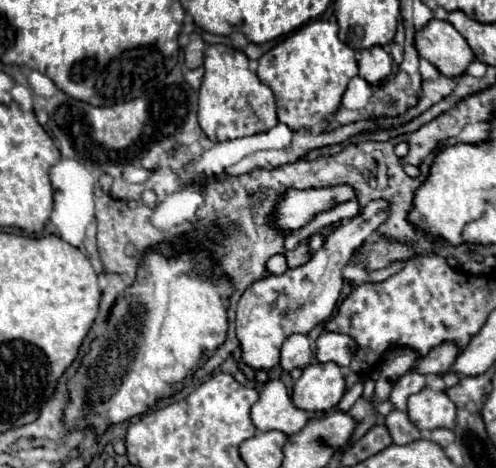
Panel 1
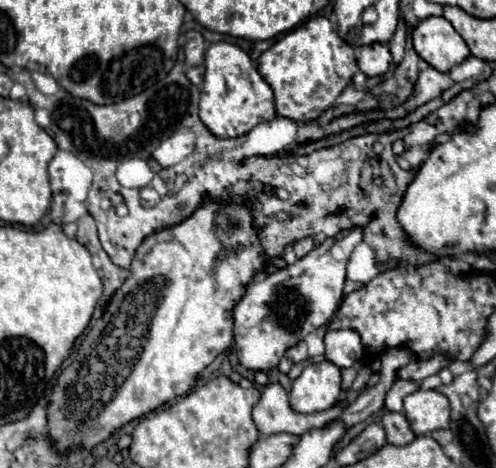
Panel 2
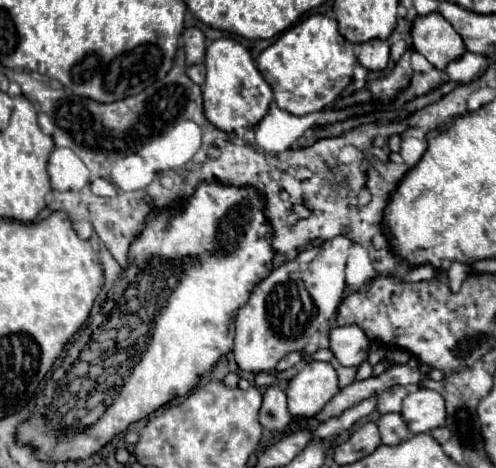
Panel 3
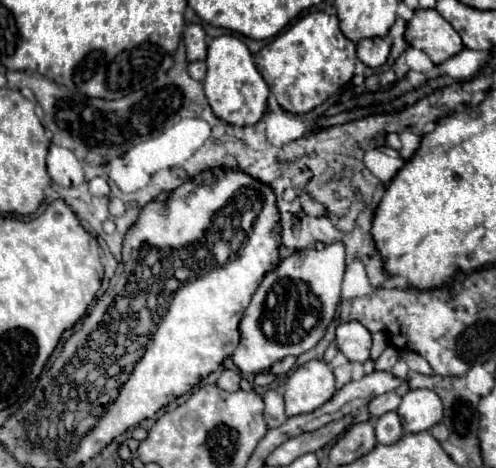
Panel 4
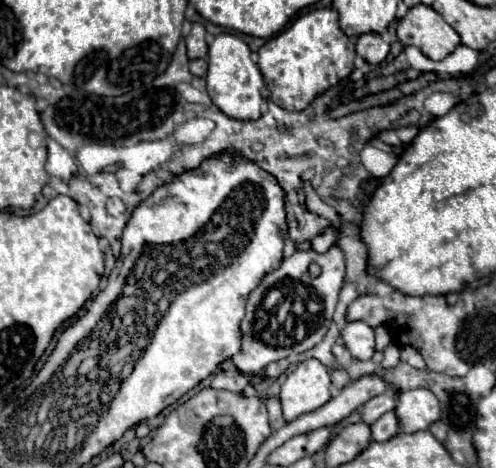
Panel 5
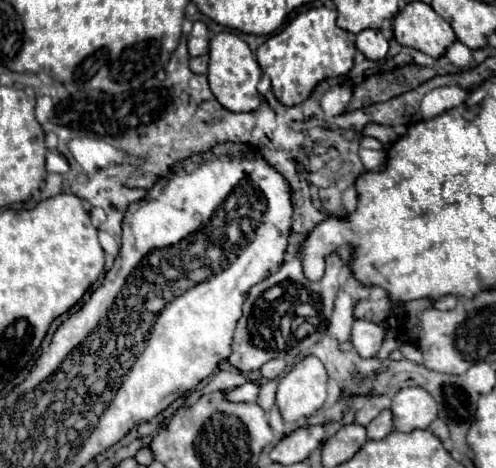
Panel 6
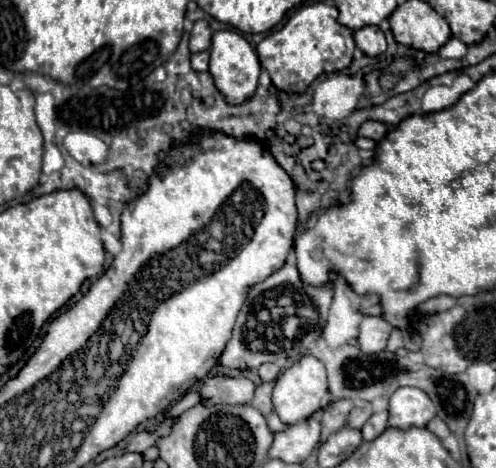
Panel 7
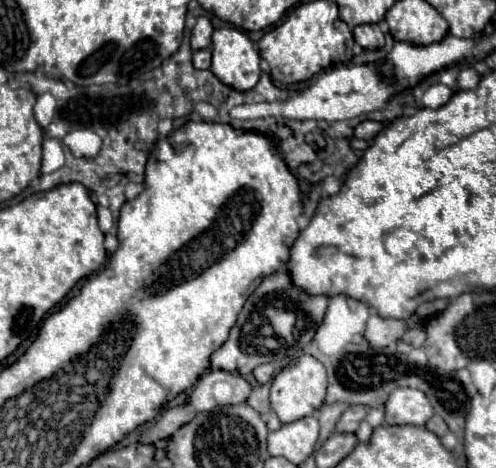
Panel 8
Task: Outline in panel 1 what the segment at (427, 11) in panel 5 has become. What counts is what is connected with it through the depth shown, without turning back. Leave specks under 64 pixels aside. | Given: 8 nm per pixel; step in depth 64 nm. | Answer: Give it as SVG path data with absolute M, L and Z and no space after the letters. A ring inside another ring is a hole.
M432 18L416 32L416 50L420 58L432 62L444 76L460 76L474 60L468 42L456 32L450 22Z

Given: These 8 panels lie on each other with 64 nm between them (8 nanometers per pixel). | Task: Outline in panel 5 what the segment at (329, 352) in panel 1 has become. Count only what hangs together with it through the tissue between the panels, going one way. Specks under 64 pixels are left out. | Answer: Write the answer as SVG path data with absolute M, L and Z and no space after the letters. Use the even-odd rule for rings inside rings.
M348 322L342 330L344 344L350 350L350 354L358 360L370 360L376 352L376 334L374 328L370 328L364 322Z

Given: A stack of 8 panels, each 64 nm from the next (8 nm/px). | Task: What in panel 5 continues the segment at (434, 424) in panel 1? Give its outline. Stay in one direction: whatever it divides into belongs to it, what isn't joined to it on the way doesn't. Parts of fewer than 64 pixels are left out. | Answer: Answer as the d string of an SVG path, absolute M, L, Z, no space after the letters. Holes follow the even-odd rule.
M426 388L398 392L394 408L400 424L400 432L428 430L432 422L440 418L440 404L436 396Z

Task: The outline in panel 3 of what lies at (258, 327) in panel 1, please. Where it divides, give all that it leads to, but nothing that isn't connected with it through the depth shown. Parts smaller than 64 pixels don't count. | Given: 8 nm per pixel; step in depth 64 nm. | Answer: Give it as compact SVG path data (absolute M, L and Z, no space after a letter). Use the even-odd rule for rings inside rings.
M336 236L332 242L322 242L318 248L310 246L296 256L296 260L288 260L276 270L272 270L254 290L244 308L238 310L236 316L236 344L234 358L240 370L246 372L270 372L274 366L290 352L306 350L310 338L326 324L338 310L338 304L344 294L344 268L348 258L348 248L352 242L346 236Z

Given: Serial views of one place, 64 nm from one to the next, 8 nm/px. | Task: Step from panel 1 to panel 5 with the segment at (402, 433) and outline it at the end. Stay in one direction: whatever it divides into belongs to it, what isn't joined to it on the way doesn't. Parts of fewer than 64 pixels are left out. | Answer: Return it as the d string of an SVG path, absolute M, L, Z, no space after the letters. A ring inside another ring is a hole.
M386 412L384 416L380 416L380 420L376 420L372 426L372 440L376 442L386 442L388 438L392 438L394 434L398 434L398 420L394 412Z

